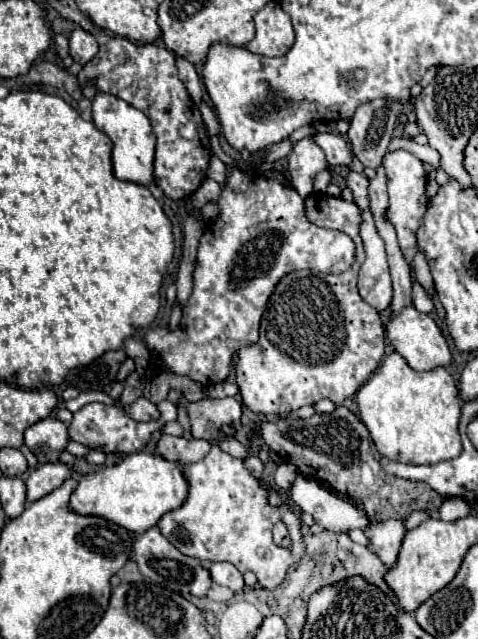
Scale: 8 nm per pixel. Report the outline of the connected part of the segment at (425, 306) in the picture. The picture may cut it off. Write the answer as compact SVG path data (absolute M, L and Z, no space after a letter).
M411 279L411 283L413 283L413 305L415 305L415 309L421 311L421 313L431 313L433 301L429 299L429 295L421 287L421 283L417 279Z

